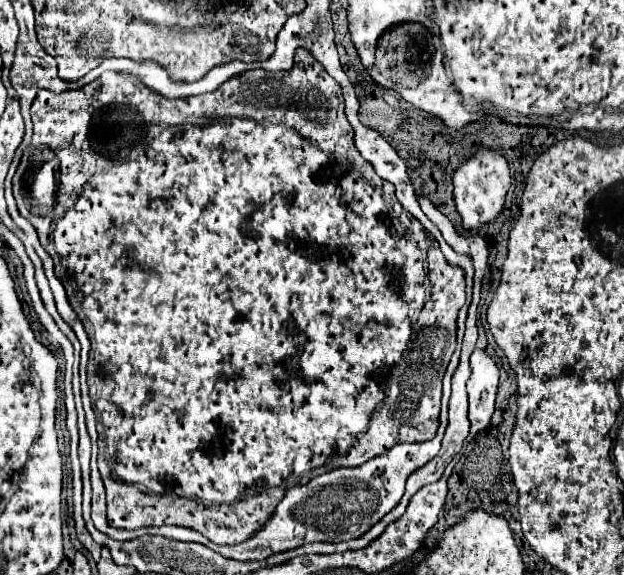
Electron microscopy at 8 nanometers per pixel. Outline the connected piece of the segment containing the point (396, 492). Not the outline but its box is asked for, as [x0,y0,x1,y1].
[300,348,460,542]

